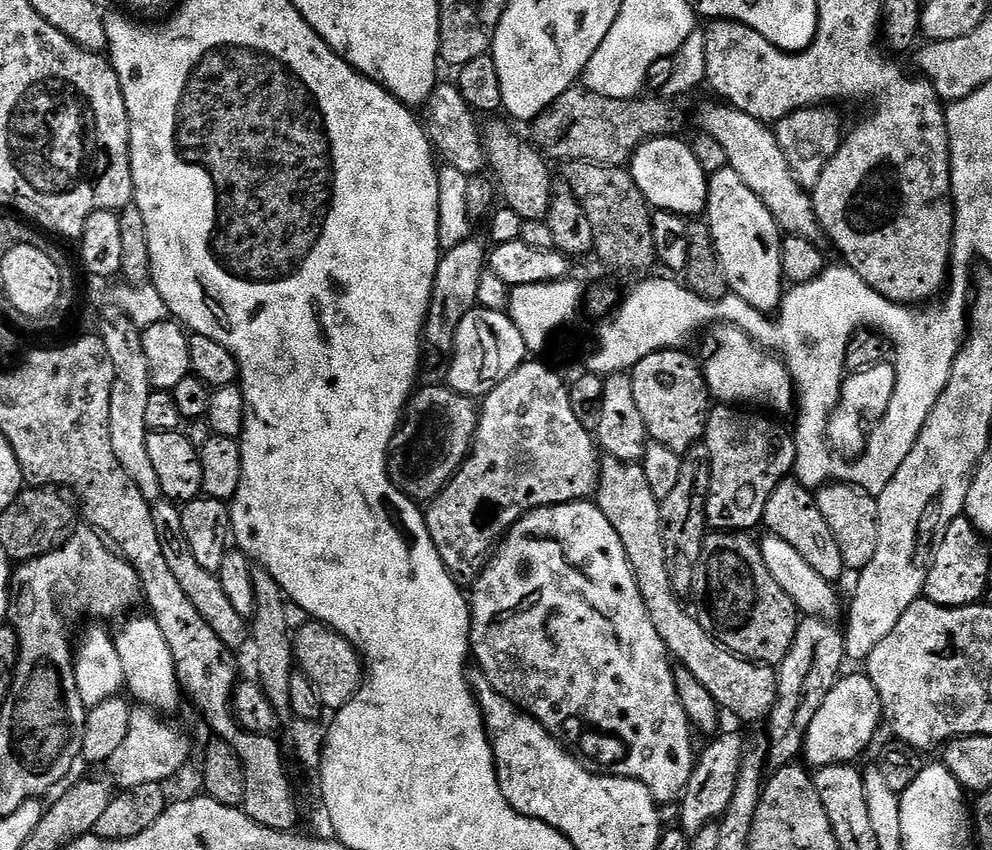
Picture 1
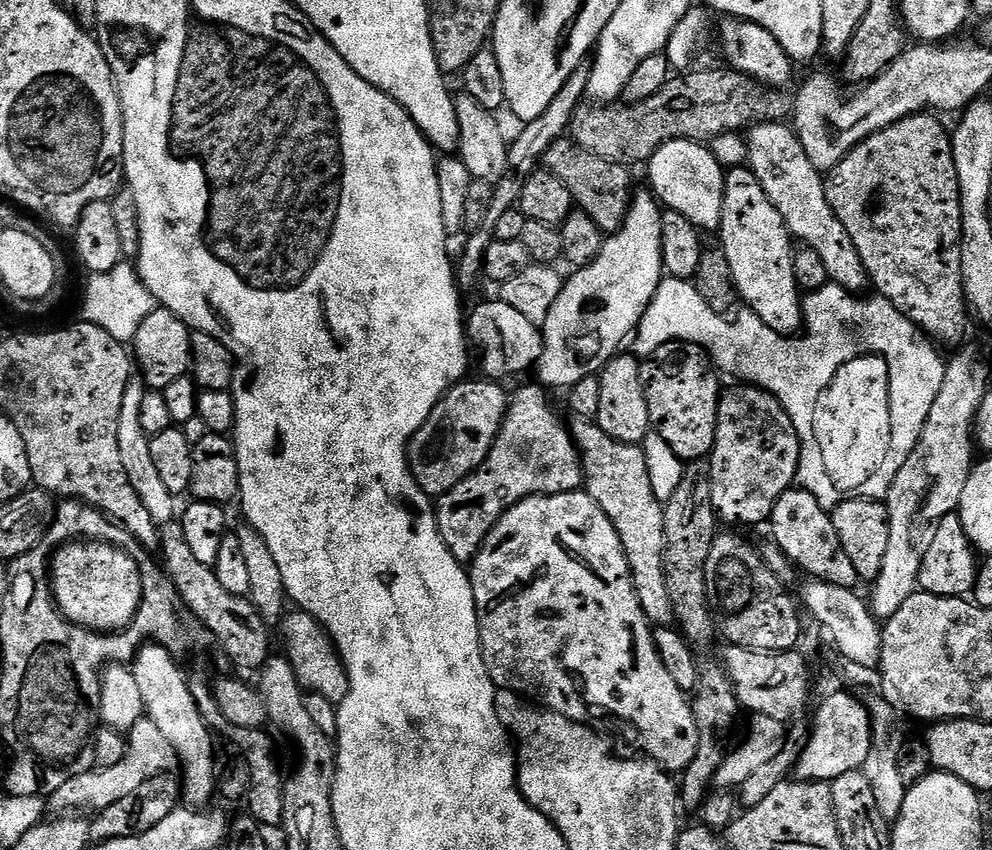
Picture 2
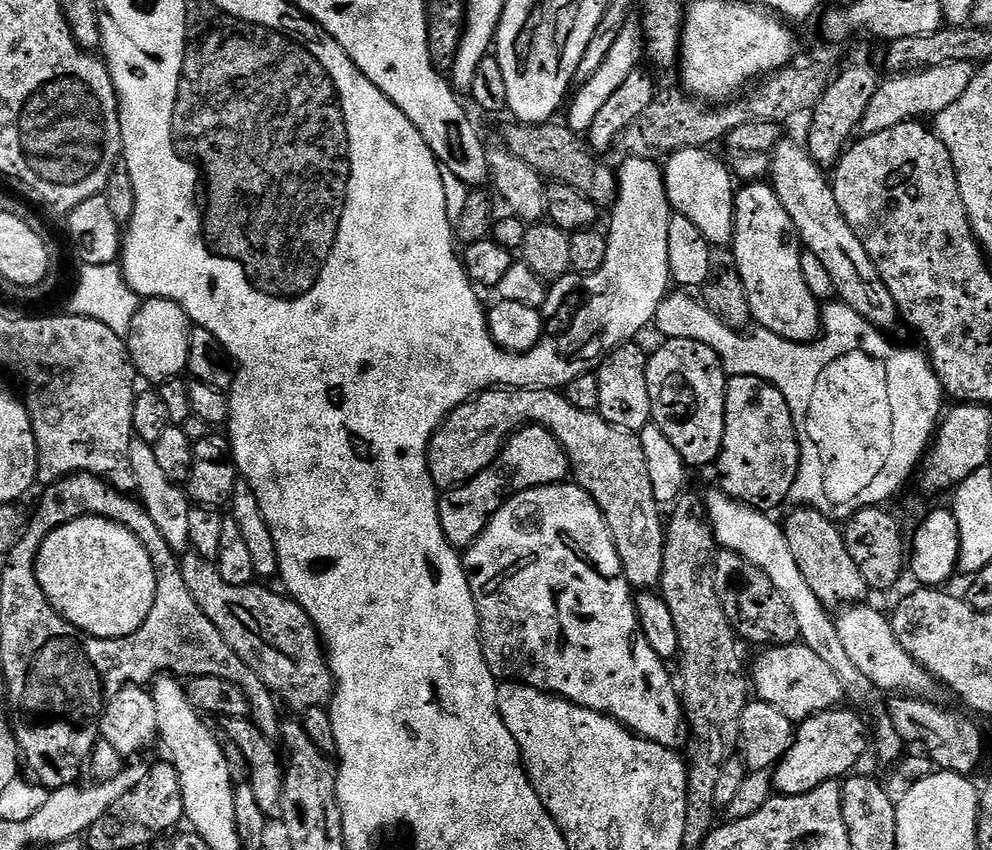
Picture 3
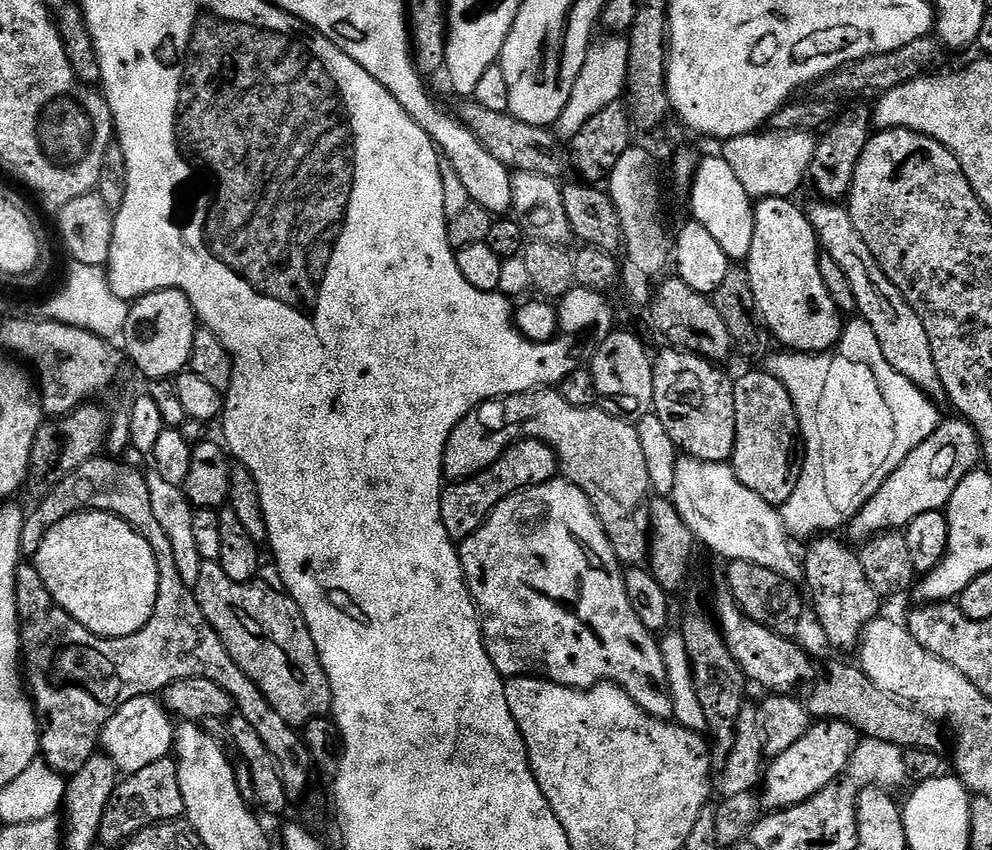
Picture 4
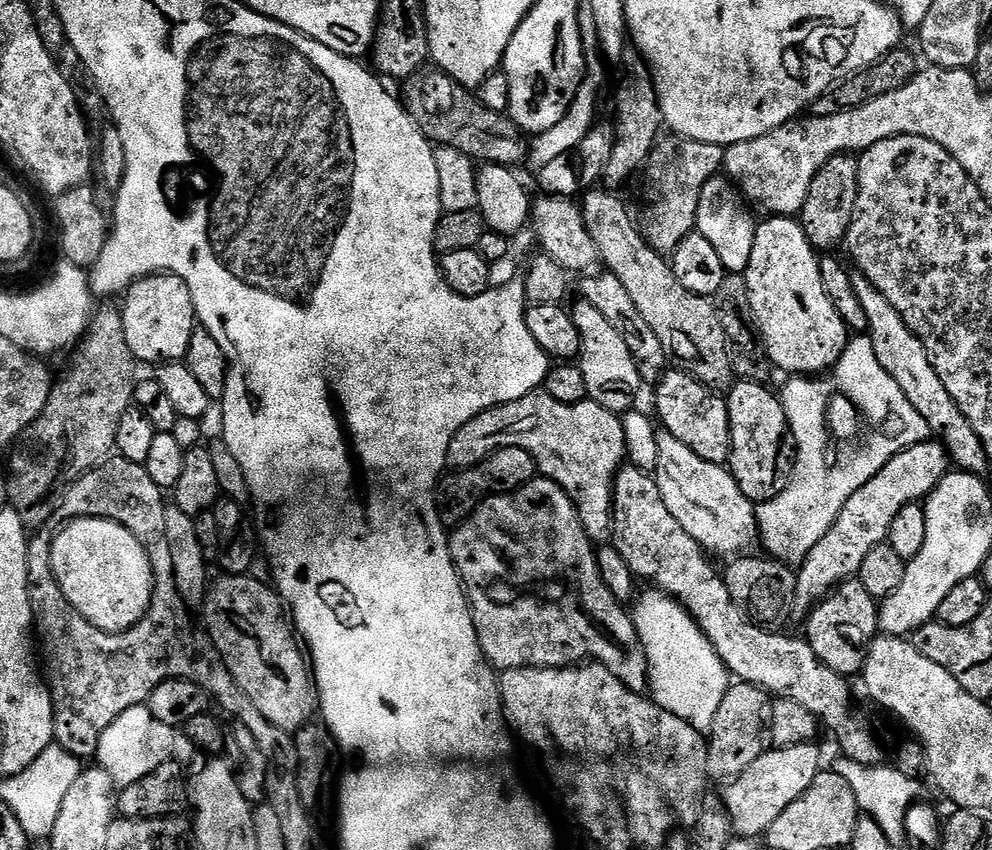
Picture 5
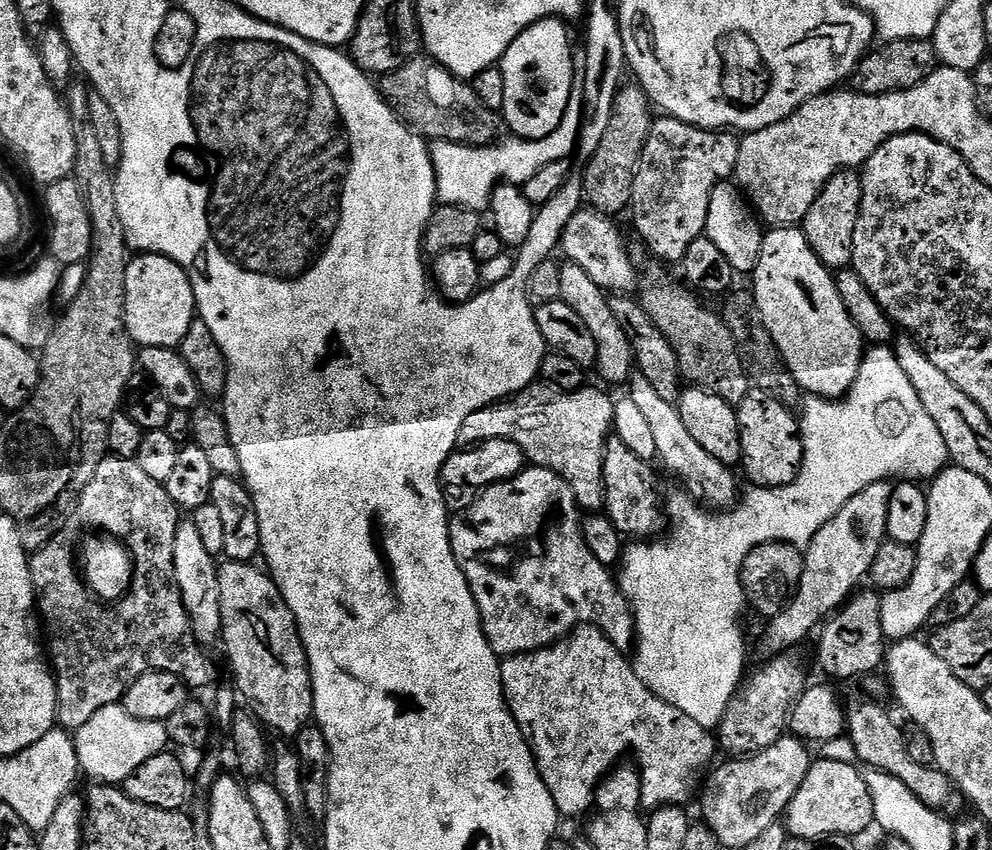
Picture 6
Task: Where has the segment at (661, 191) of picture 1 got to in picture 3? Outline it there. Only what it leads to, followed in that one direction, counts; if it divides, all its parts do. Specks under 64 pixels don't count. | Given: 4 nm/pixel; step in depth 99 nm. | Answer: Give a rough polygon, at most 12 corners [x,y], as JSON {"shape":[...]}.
{"shape":[[704,148],[667,157],[668,199],[708,243],[731,245],[729,165]]}

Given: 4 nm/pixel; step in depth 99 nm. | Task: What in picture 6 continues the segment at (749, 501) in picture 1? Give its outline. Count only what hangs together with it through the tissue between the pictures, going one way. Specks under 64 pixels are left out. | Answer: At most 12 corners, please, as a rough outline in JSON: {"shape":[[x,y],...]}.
{"shape":[[749,390],[736,408],[742,469],[787,489],[804,441],[793,409]]}

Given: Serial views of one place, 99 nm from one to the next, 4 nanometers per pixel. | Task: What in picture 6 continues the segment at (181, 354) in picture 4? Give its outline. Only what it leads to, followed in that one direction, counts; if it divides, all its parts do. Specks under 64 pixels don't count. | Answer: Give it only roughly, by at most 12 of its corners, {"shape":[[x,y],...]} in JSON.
{"shape":[[157,252],[126,266],[133,345],[179,349],[197,319],[188,271]]}

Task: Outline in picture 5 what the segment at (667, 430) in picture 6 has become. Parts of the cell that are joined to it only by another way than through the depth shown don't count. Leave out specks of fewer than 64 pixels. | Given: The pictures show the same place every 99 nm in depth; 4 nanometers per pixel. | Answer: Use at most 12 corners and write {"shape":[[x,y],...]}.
{"shape":[[669,443],[662,502],[705,550],[758,536],[758,508],[724,464]]}

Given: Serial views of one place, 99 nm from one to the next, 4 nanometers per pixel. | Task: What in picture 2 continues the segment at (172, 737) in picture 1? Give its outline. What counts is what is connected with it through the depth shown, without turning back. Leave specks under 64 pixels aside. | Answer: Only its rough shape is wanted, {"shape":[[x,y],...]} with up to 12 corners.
{"shape":[[147,718],[126,736],[122,762],[61,779],[56,814],[106,810],[176,760]]}

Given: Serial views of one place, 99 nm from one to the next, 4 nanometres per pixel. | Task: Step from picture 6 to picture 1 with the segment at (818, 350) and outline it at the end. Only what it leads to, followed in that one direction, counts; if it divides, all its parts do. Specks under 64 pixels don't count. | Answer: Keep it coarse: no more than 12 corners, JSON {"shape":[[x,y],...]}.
{"shape":[[733,168],[711,173],[706,223],[728,291],[779,309],[782,229]]}

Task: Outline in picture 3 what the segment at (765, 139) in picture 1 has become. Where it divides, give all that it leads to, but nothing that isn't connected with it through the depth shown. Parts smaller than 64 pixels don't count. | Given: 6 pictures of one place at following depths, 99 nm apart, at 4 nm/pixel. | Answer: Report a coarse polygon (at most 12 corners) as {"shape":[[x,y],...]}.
{"shape":[[803,143],[770,152],[770,183],[842,303],[898,316],[825,169]]}

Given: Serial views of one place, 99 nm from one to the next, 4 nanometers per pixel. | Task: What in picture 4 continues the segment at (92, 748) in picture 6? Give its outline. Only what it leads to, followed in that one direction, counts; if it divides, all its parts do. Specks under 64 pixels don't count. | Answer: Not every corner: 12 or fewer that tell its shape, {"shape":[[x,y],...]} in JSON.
{"shape":[[155,695],[117,708],[103,751],[121,773],[169,759],[173,717]]}

